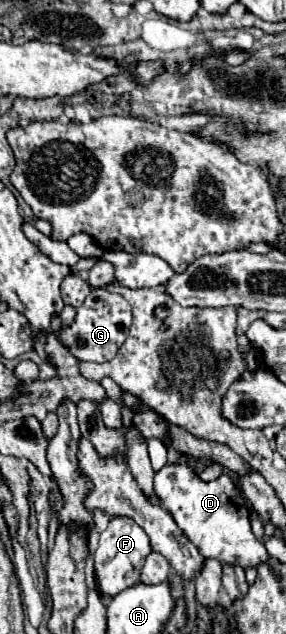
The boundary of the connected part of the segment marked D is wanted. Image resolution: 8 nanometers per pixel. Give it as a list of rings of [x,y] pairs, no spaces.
[[[168,462],[154,472],[154,496],[160,498],[180,532],[206,558],[216,558],[222,564],[240,564],[244,570],[270,564],[264,542],[258,540],[250,528],[250,506],[238,484],[228,474],[220,474],[216,480],[204,482],[196,474],[194,464]]]

